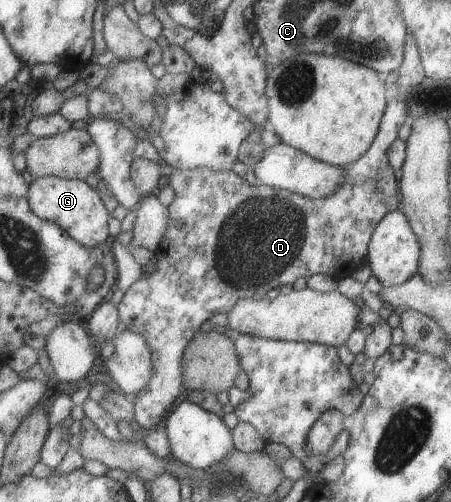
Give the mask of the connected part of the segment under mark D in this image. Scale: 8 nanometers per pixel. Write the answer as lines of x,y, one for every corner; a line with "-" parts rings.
414,35
405,36
398,78
388,88
388,101
379,129
367,151
358,160
343,167
343,183
330,196
311,199
302,195
257,184
250,185
234,171
211,171
208,167
174,169
168,178
173,199
167,206
169,221
153,255
154,269
142,275
125,290
116,305
119,322
139,335
151,353
152,377
145,388
134,398
133,425
138,434
157,428
172,407
185,393
181,380
181,359
186,344
199,330
200,325
217,313
230,313
240,299
262,299
270,289
292,284
300,276
321,275
335,280
349,277
366,262
366,253
374,227
382,217
399,208
399,188
394,179
393,168
386,156
388,147
396,140
396,132
402,124
411,125
413,118
406,112
403,98
409,86
422,77
422,63

